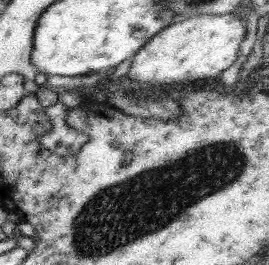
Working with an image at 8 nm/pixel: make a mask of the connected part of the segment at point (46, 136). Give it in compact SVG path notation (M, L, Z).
M61 102L46 107L44 111L52 122L52 129L36 137L40 146L61 156L76 153L76 150L80 150L84 141L88 139L81 132L76 132L65 123L67 109L68 107Z

